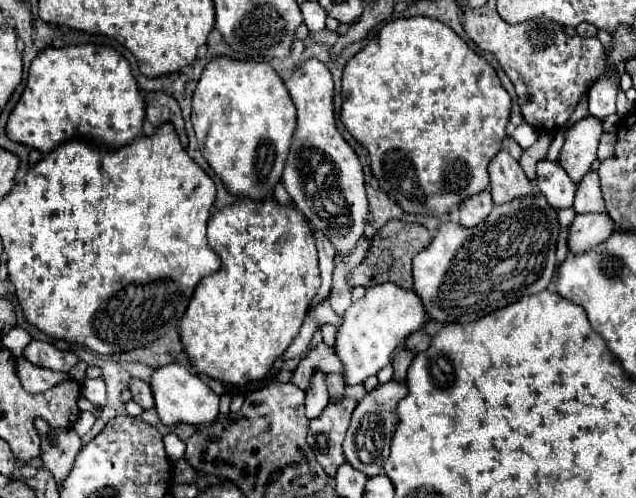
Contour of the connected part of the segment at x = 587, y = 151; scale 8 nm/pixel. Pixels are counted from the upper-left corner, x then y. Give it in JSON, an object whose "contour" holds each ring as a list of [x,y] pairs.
{"contour":[[[594,116],[578,120],[566,132],[558,164],[568,172],[574,184],[580,184],[580,180],[590,172],[590,166],[598,152],[600,136],[602,136],[602,122]]]}

